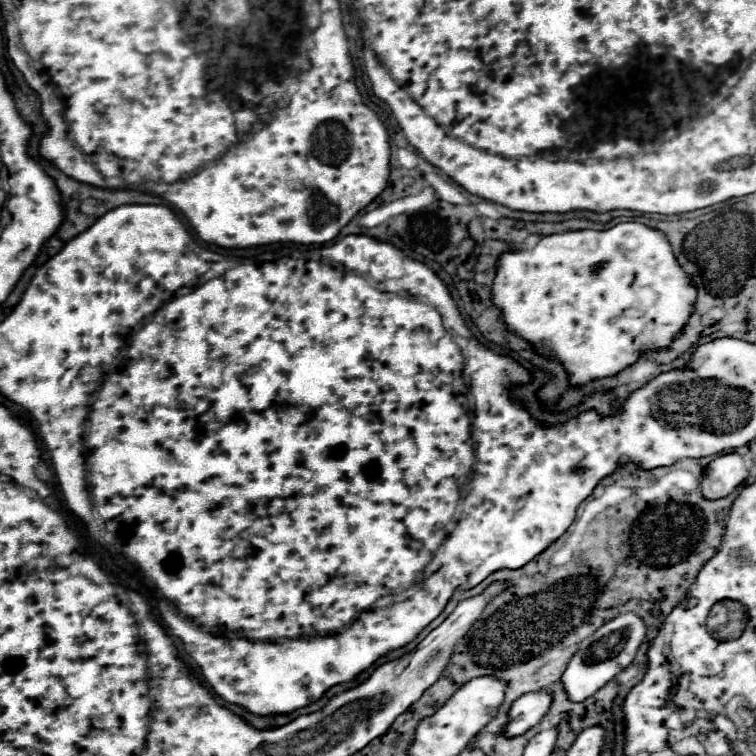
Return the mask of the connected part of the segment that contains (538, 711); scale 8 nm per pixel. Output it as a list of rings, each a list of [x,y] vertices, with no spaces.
[[[530,692],[520,696],[512,708],[510,708],[510,724],[508,724],[508,736],[518,736],[530,730],[540,722],[540,718],[550,710],[552,706],[552,694],[542,692]]]

